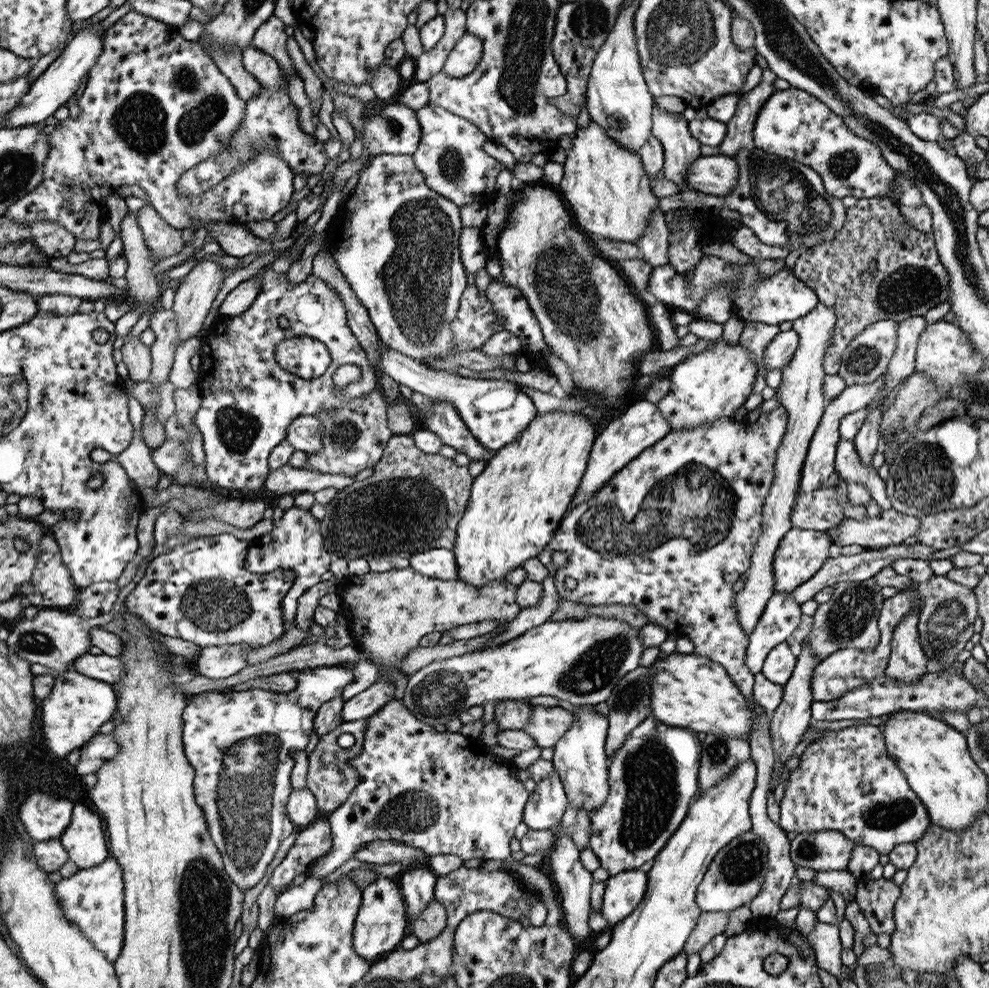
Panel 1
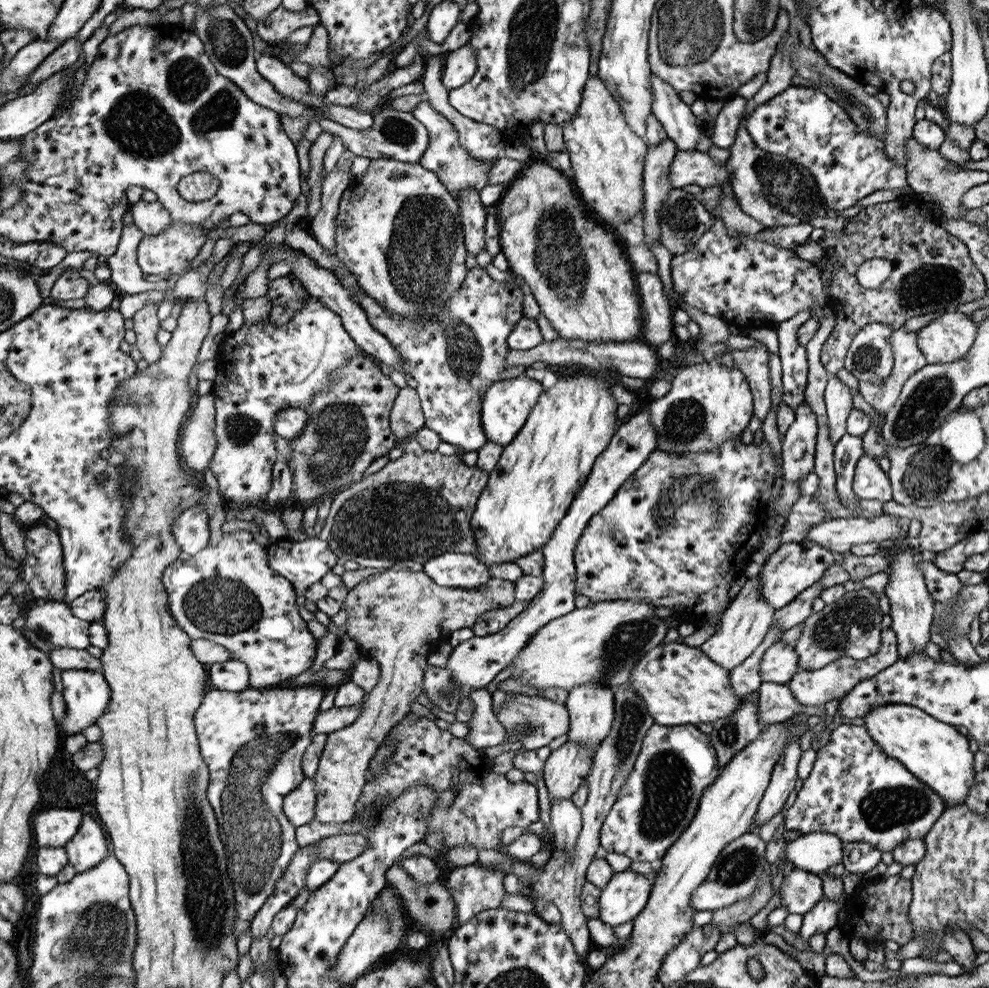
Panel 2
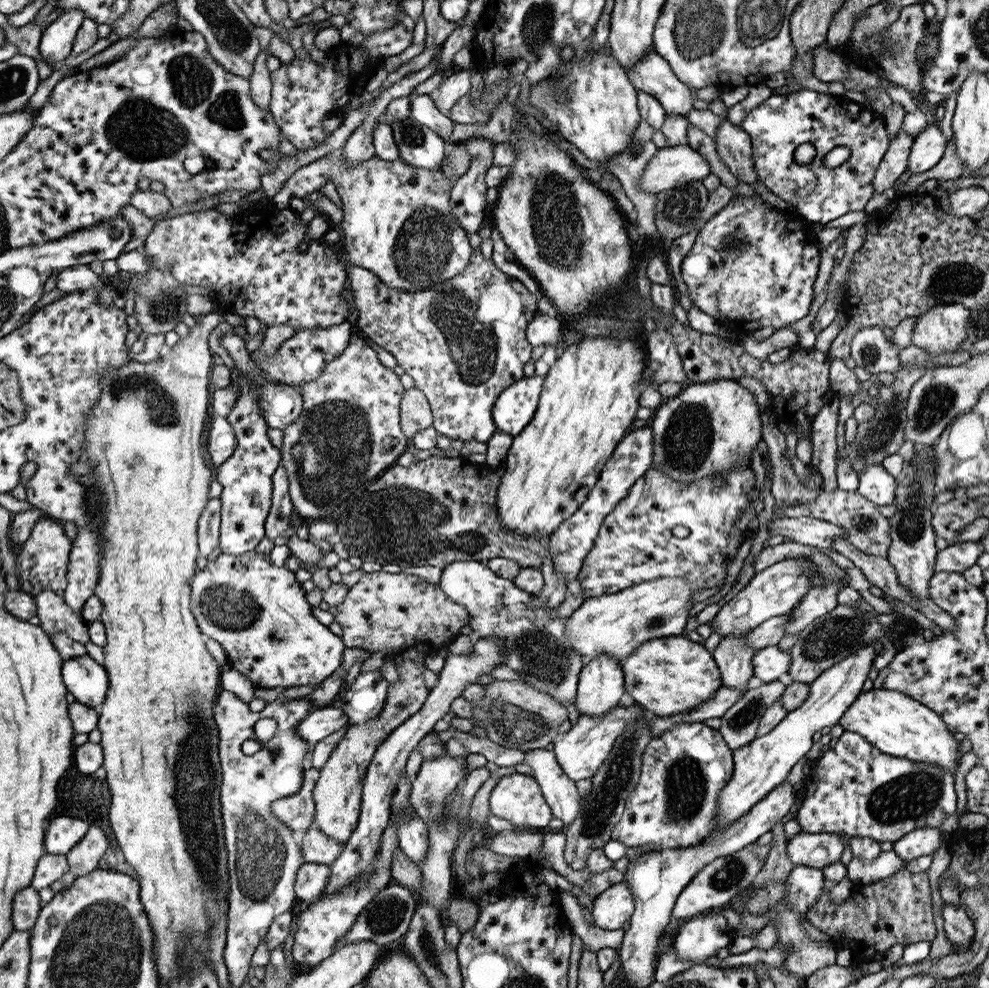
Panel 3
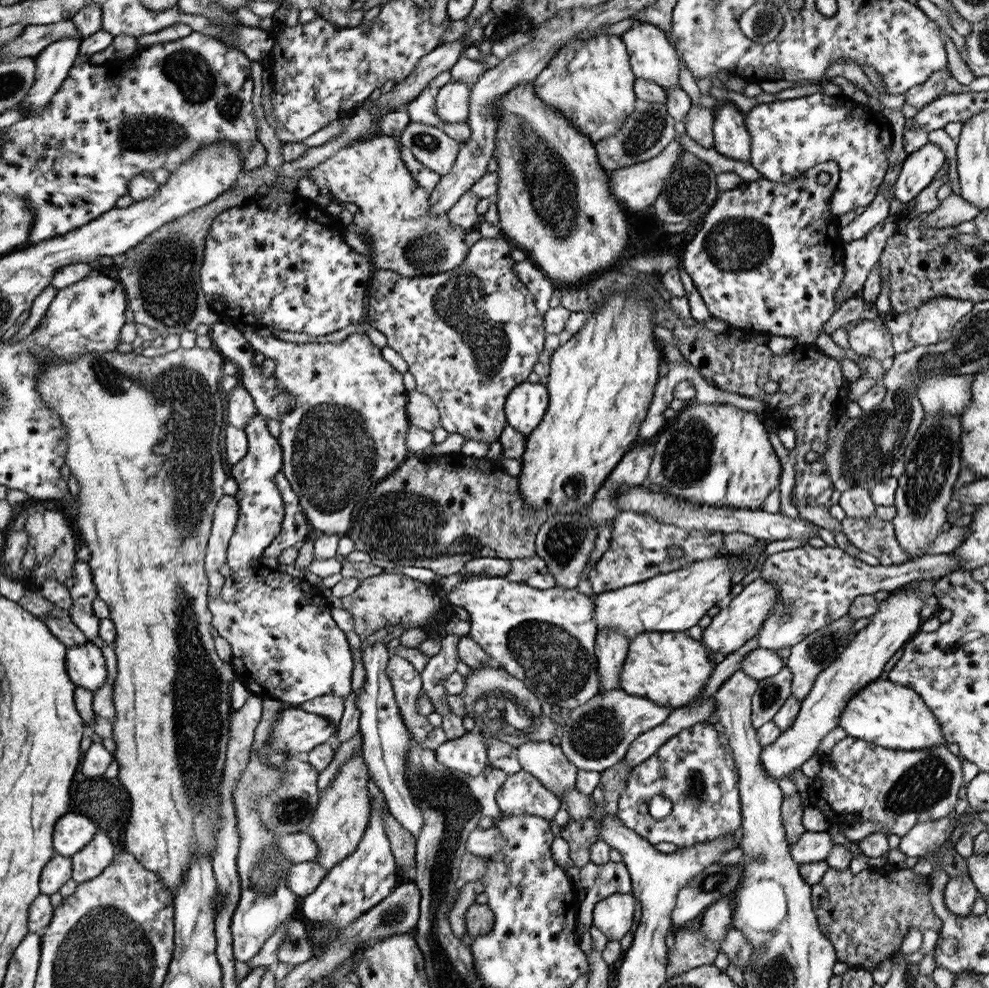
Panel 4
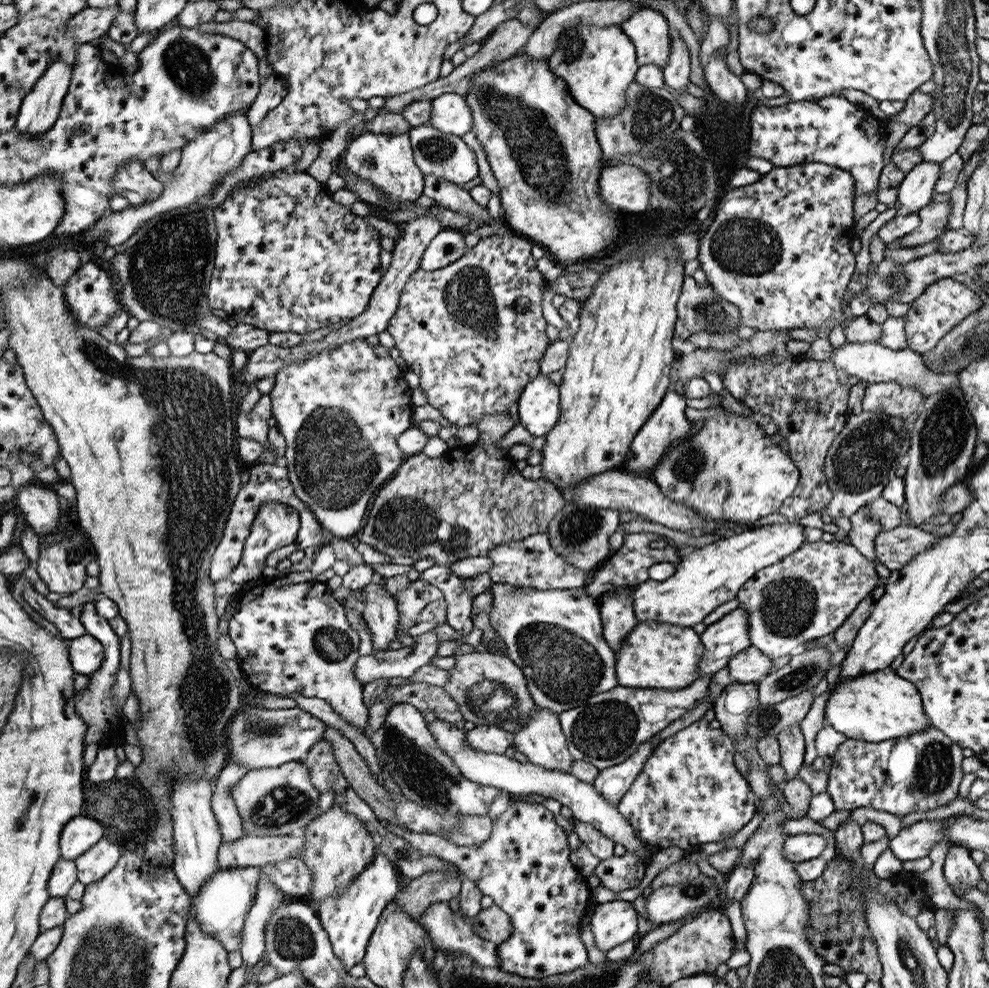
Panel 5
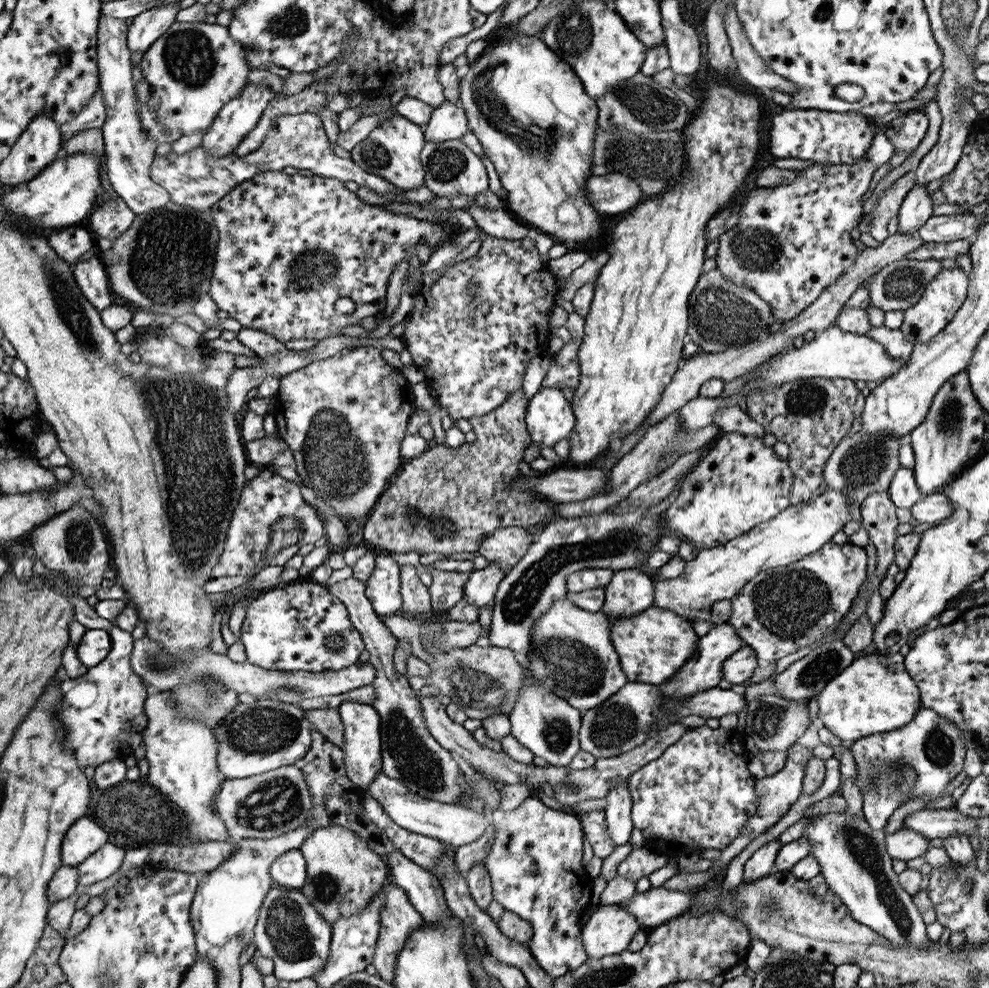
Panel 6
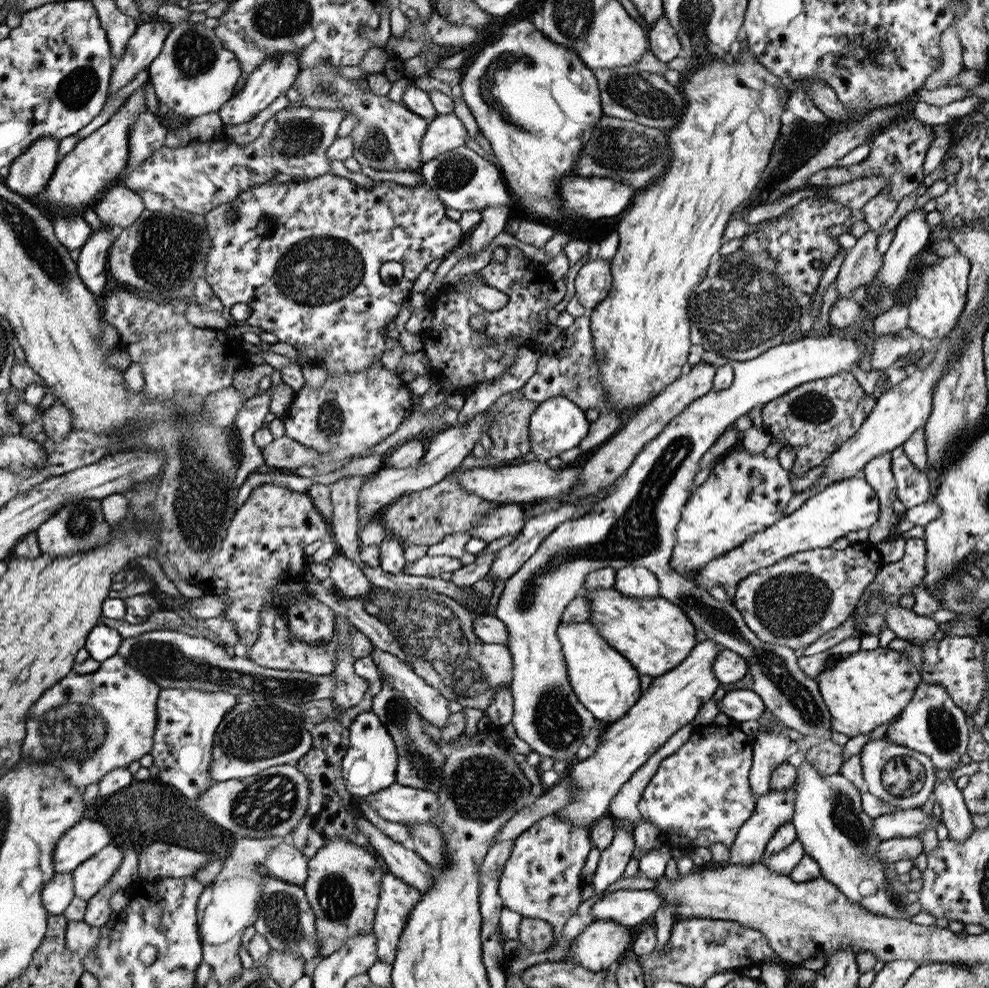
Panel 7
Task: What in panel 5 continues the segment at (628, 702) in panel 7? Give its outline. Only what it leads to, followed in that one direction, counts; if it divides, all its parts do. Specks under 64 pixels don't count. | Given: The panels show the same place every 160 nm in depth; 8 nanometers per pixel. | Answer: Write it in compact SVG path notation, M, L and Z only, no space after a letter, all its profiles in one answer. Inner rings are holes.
M492 583L489 590L492 594L490 626L497 637L486 647L494 651L501 649L516 667L522 669L524 679L530 686L530 695L542 709L558 713L571 711L594 696L619 686L615 671L617 656L604 640L600 602L589 597L584 588L540 590Z

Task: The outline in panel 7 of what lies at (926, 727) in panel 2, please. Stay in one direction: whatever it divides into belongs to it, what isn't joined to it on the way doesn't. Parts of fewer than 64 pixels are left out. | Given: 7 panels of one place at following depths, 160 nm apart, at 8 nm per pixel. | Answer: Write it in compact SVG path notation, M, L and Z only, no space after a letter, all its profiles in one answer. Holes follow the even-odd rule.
M887 648L860 650L822 671L817 682L830 711L831 727L849 738L868 734L878 726L895 722L912 700L922 674L906 654Z

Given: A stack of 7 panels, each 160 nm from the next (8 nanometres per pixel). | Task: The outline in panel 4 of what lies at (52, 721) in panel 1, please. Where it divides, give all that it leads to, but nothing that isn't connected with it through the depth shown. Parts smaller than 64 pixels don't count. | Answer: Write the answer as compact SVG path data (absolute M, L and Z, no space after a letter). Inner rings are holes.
M92 642L74 646L68 650L68 672L70 681L94 693L102 689L107 672L102 650Z

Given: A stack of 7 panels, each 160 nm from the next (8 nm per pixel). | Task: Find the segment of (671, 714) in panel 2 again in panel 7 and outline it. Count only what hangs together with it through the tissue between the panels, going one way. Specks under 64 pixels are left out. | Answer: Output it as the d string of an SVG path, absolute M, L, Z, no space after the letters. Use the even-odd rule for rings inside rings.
M614 587L595 588L583 591L591 604L590 624L594 626L598 634L606 640L606 643L630 662L630 665L640 672L640 676L650 676L653 680L666 675L666 672L678 667L692 652L696 646L696 628L690 622L690 618L682 611L682 608L668 602L664 597L656 598L628 598L620 594Z

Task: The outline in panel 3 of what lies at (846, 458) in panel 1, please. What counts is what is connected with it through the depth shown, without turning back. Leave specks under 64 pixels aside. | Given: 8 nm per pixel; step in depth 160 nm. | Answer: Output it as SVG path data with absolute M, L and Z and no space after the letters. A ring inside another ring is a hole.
M881 464L865 468L859 475L857 491L877 506L891 505L895 500L897 484Z

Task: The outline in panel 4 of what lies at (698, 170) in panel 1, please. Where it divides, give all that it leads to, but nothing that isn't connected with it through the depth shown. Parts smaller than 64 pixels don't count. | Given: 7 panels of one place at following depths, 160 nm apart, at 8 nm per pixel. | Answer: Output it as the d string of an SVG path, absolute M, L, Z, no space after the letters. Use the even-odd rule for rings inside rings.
M675 137L673 142L670 142L660 154L633 166L622 168L616 171L607 171L608 184L611 190L611 195L623 206L630 208L632 211L644 212L651 207L656 201L656 198L663 195L666 179L674 173L674 169L680 164L680 148L678 138Z

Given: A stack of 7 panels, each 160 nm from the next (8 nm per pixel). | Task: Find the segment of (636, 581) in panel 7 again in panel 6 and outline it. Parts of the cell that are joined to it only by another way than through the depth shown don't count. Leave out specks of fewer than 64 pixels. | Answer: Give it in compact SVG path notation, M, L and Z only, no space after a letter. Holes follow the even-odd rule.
M645 570L614 571L604 591L605 601L601 612L608 618L609 623L618 621L618 618L638 615L653 606L653 580Z

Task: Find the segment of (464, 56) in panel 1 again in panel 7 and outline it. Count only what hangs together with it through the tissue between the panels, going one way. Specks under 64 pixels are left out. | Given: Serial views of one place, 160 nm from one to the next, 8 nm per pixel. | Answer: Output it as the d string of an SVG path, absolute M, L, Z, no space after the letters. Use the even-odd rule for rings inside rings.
M452 112L438 115L429 122L426 133L420 142L420 166L428 164L432 158L469 145L467 130L462 121Z

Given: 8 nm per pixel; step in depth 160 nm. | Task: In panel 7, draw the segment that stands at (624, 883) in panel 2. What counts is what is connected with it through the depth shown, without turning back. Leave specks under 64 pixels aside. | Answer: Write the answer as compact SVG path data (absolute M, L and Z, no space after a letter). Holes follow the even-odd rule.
M610 919L592 921L575 939L578 964L592 972L615 967L632 943L630 927Z

